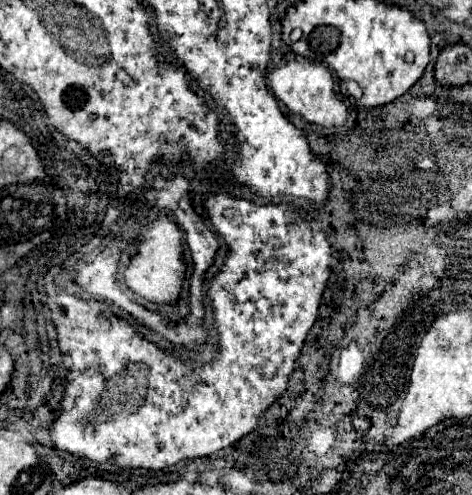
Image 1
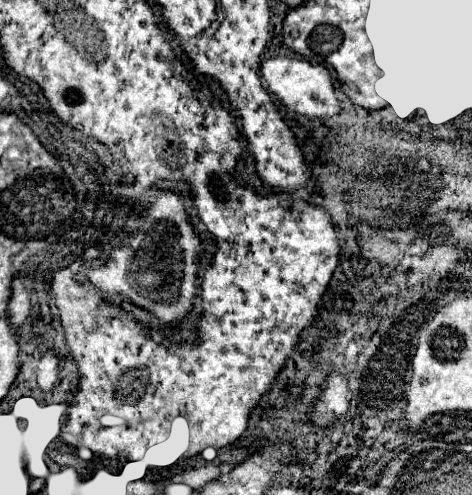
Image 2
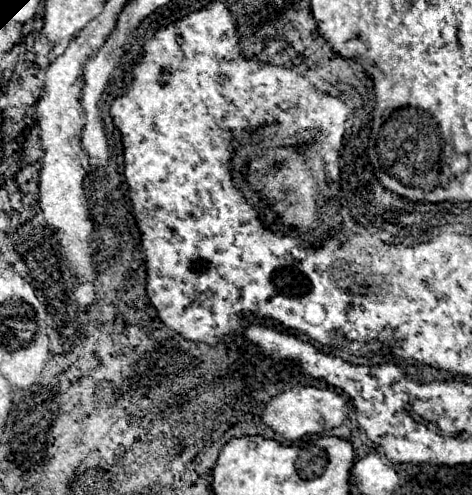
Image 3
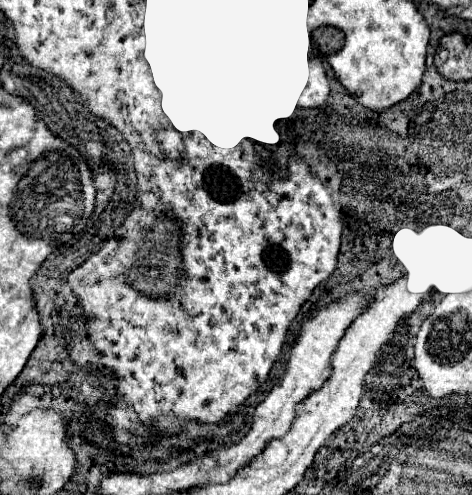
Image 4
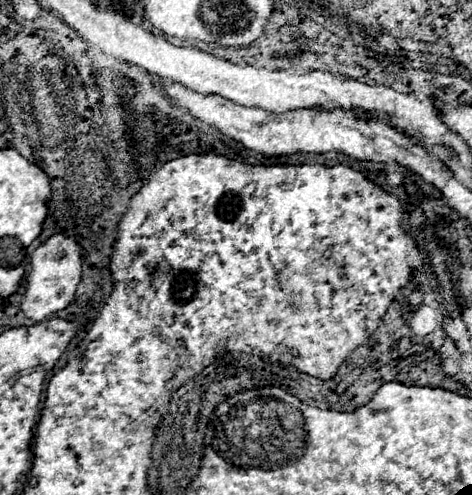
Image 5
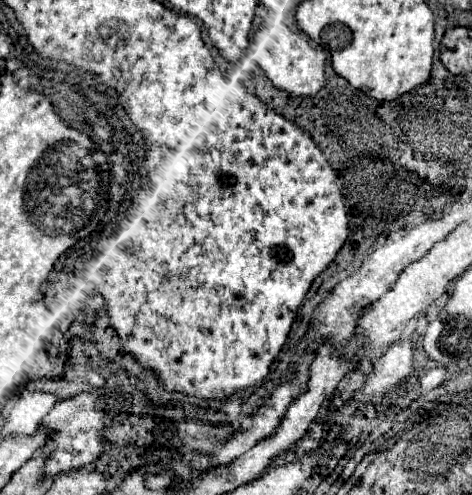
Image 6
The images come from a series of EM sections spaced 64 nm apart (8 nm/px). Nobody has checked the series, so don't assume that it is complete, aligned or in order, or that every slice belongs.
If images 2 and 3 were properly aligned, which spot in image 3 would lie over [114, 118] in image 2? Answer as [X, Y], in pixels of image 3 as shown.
[413, 260]

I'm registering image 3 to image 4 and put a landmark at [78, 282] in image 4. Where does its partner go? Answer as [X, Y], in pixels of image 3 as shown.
[329, 115]

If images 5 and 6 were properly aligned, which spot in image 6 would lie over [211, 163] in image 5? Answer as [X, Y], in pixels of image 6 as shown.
[326, 257]

